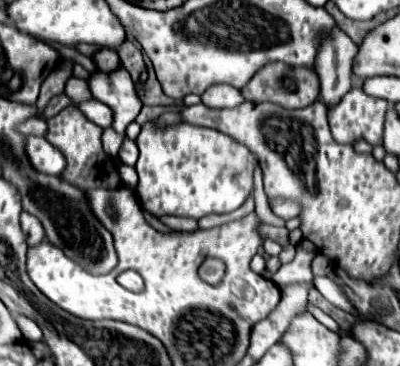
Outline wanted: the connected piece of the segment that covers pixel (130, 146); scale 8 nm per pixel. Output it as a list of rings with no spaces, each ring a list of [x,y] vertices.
[[[126,138],[124,144],[122,144],[122,148],[120,148],[120,154],[118,154],[118,156],[120,156],[120,160],[122,160],[124,164],[134,166],[136,160],[138,160],[138,146],[136,146],[136,142],[130,140],[130,138]]]

